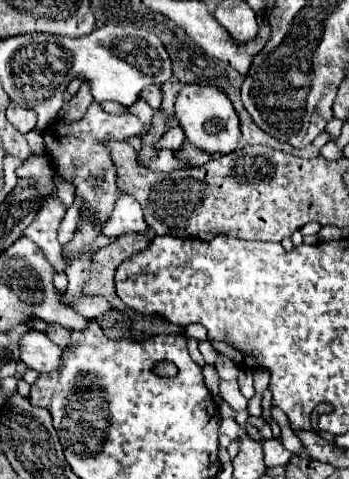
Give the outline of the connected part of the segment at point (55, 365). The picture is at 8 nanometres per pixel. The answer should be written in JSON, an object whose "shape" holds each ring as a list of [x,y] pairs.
{"shape":[[[31,329],[21,341],[21,361],[37,373],[53,373],[61,367],[61,347],[45,333]]]}

